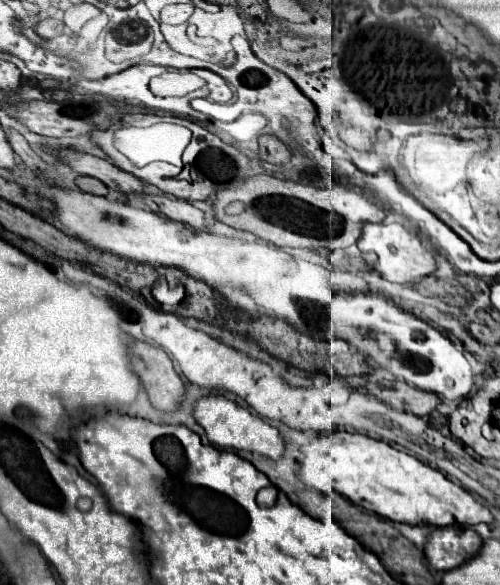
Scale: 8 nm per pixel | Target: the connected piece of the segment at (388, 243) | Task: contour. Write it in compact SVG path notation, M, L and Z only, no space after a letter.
M363 224L357 246L361 252L375 252L379 256L375 270L381 274L381 278L389 282L413 284L435 270L433 254L427 248L423 248L419 238L409 230L405 230L401 224L367 224L367 226Z

